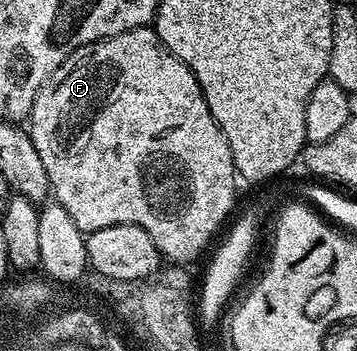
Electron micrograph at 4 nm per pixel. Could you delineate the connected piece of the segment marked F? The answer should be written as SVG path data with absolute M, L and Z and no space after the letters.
M153 27L133 28L110 36L106 40L97 40L77 48L55 72L44 82L44 86L36 94L36 102L32 102L32 110L28 117L28 131L32 138L32 146L36 146L36 154L40 154L40 162L44 162L44 170L48 170L48 182L53 199L68 215L83 234L96 230L104 230L104 226L120 226L131 224L148 230L152 242L156 242L159 253L167 256L167 261L183 266L193 265L193 260L210 244L210 239L218 232L222 223L231 219L230 211L234 208L234 195L238 192L239 181L234 171L232 146L228 146L228 138L224 138L224 130L212 118L212 110L208 110L208 102L200 90L200 82L162 44L162 39Z

